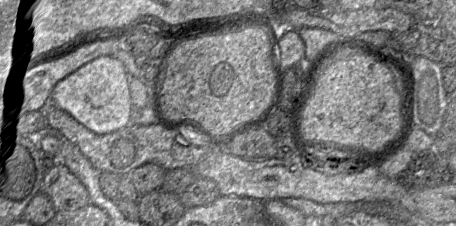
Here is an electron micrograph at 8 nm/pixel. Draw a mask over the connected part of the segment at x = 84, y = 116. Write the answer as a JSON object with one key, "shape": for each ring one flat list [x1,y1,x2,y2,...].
{"shape":[[100,56,59,81,50,100,54,107,66,112,90,132,96,135,112,133,131,123,130,77,121,61,113,56]]}

